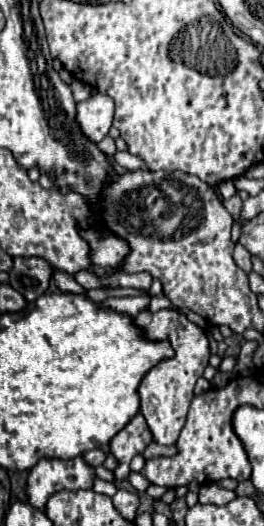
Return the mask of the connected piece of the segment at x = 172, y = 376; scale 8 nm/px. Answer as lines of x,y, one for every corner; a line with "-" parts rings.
145,307
133,317
133,323
143,331
143,337
147,341
169,341
175,351
173,357
157,363
139,385
141,413
153,435
153,441
159,445
175,445
185,423
189,403
193,399
193,387
203,375
203,369
209,365
209,339
203,329
191,323
183,313
173,309
151,313
149,307

